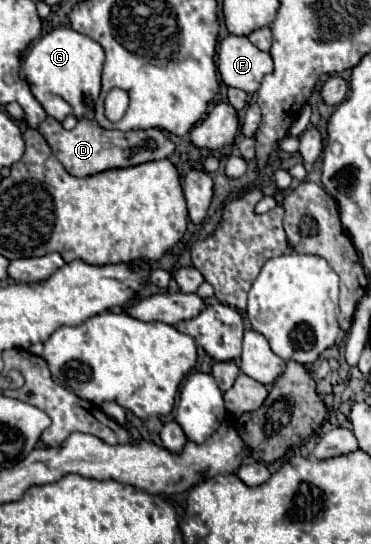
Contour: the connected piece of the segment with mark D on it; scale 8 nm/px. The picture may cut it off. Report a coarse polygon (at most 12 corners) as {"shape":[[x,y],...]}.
{"shape":[[82,117],[38,131],[74,177],[166,159],[160,129],[108,131]]}

